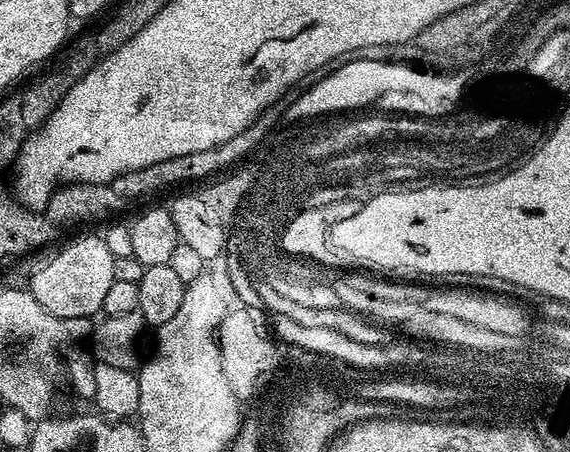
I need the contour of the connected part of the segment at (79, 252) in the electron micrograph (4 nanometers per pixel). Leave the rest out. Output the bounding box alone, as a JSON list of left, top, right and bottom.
[28,236,114,320]

